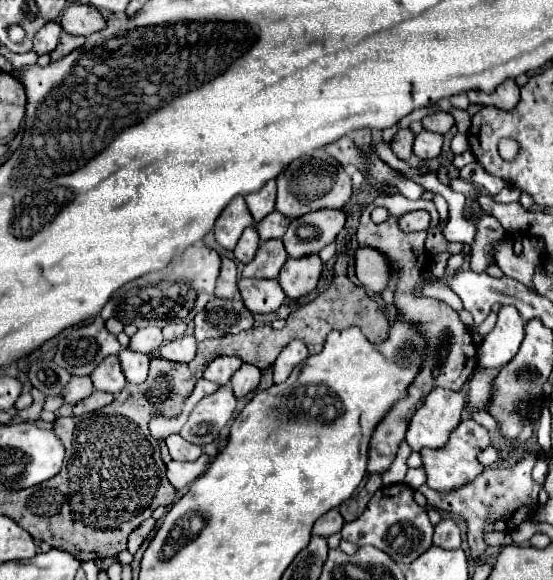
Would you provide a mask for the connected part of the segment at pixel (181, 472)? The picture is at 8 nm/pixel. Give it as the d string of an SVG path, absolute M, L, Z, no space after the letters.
M202 454L196 462L174 462L172 460L166 465L168 480L174 484L176 490L182 490L196 480L198 476L204 474L208 462L210 462L208 454Z

